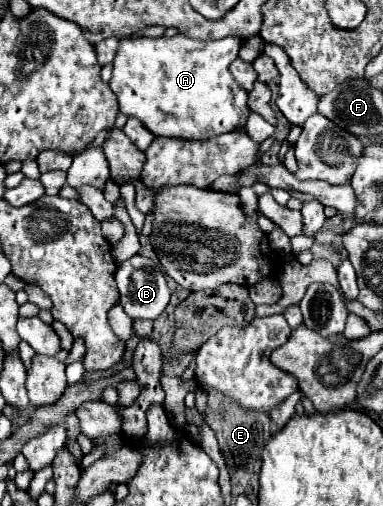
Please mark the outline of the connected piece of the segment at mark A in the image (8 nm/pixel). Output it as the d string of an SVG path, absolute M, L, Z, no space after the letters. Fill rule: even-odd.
M179 34L179 42L171 38L145 38L131 36L119 42L119 50L113 60L113 78L109 82L111 90L119 100L119 112L125 116L139 118L149 132L155 136L177 136L177 138L197 138L205 140L209 136L225 134L229 130L237 130L245 126L249 108L247 108L247 92L231 80L229 64L237 58L241 46L241 38L223 38L213 42L199 42Z

